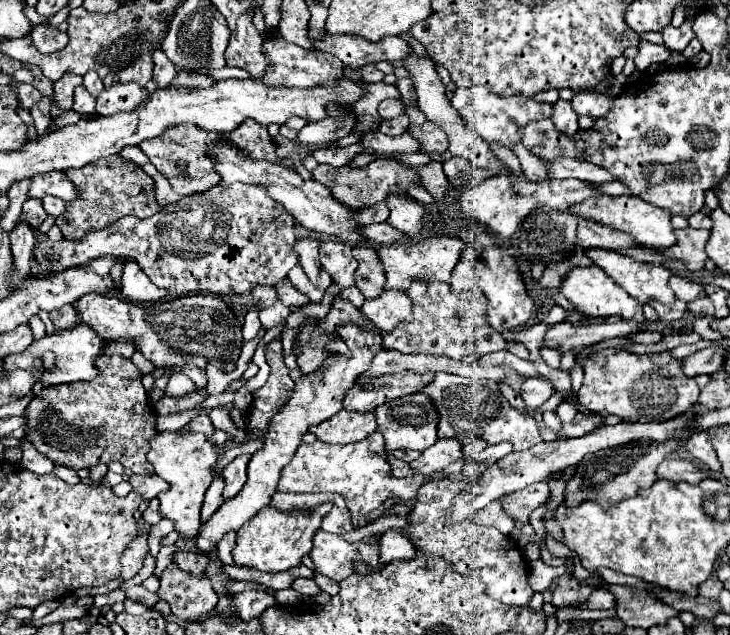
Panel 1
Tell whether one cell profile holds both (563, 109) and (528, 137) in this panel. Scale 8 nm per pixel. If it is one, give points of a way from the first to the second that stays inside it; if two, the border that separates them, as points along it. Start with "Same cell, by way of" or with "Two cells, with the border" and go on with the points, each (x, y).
Two cells, with the border (551, 118), (551, 120), (553, 120), (553, 122), (555, 123), (555, 126), (558, 127), (560, 131), (566, 131), (568, 135), (577, 136)

